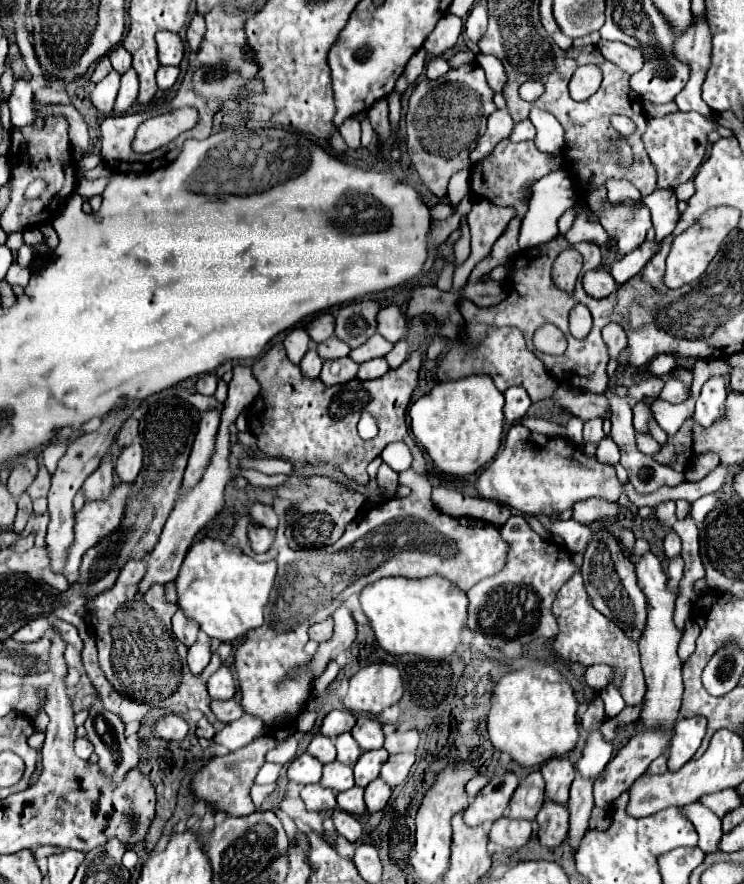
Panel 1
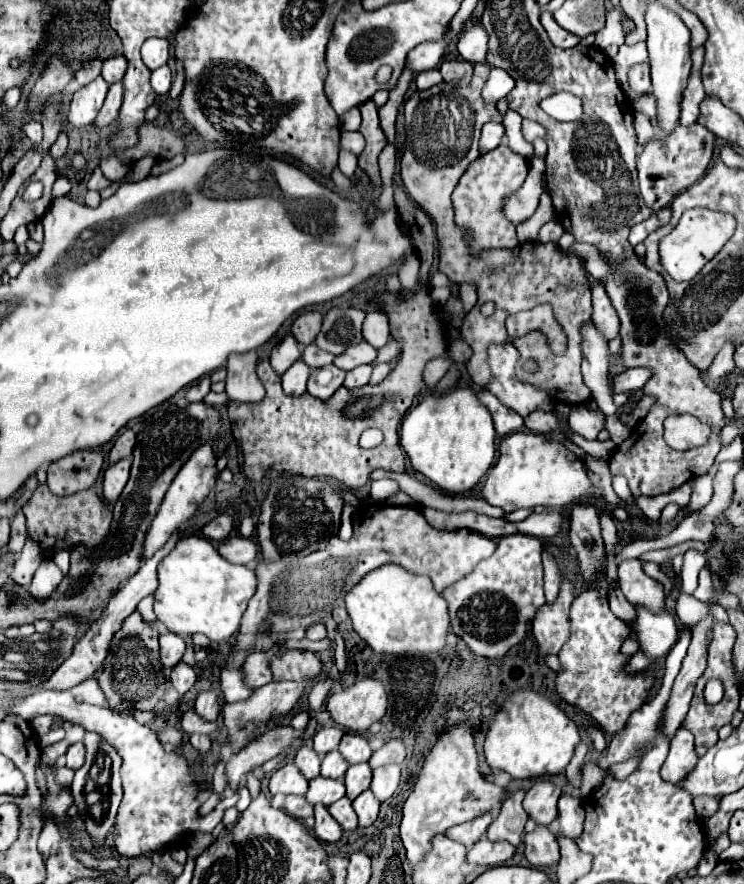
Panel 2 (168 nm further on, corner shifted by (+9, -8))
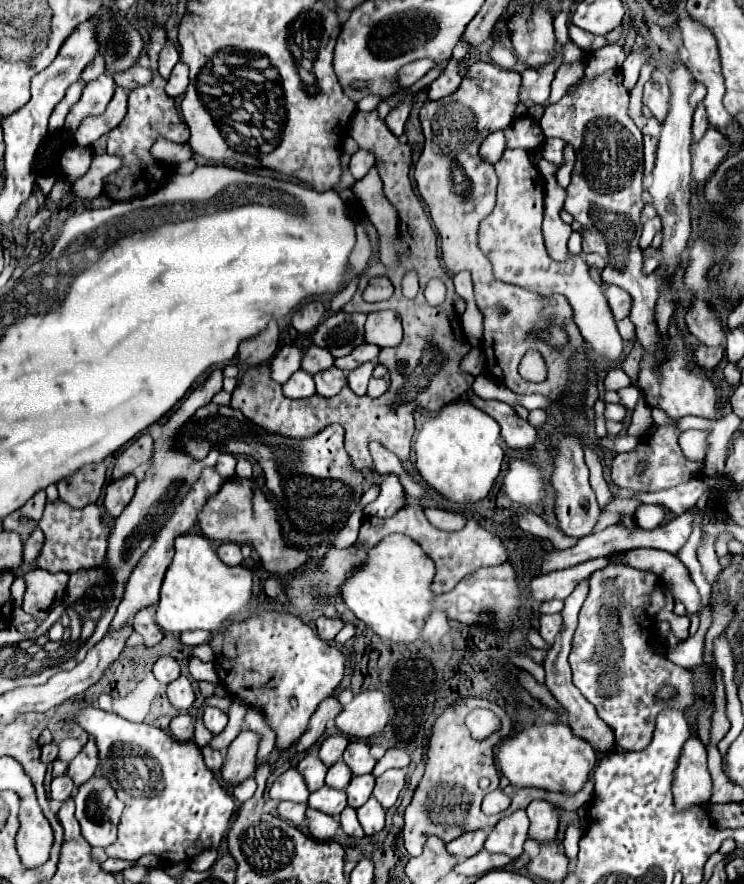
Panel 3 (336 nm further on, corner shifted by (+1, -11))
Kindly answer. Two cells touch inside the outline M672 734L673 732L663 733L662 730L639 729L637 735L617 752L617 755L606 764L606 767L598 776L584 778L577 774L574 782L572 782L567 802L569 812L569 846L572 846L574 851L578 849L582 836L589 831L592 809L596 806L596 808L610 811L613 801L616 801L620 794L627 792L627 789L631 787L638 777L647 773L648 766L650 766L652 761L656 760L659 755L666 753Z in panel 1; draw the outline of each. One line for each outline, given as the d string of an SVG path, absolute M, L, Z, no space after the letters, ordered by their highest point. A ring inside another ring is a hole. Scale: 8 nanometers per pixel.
M639 729L637 735L625 747L622 747L617 755L606 764L604 770L598 774L593 786L593 801L596 808L610 811L613 801L616 801L620 794L627 792L627 789L638 777L647 773L648 766L652 761L656 760L659 755L666 753L672 734L673 732L663 733L662 730Z
M577 774L569 792L567 802L569 812L569 846L578 849L582 836L589 831L591 811L595 807L593 786L597 776L584 778Z

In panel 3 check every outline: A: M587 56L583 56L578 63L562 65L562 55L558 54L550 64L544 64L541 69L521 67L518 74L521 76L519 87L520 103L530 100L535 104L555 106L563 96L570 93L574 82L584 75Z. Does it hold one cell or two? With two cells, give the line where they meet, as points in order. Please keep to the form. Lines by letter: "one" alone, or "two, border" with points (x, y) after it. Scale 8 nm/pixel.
A: two, border (561, 64), (554, 72), (552, 82), (549, 85), (550, 89), (547, 100)

